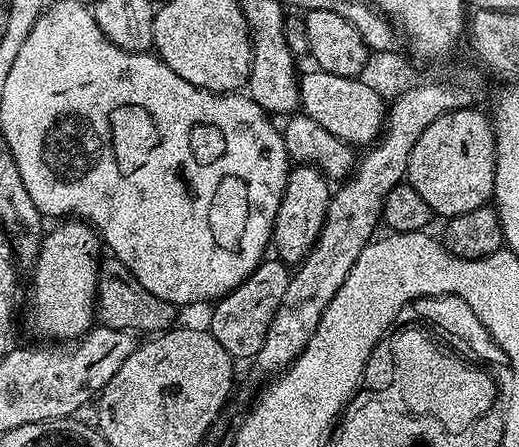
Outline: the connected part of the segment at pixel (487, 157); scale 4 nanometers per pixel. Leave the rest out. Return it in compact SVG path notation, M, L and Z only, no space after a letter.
M466 108L463 110L452 110L443 116L439 116L439 120L435 120L427 128L427 132L423 132L423 136L419 136L419 140L415 140L415 148L411 148L411 160L407 164L407 182L408 185L415 188L415 192L419 192L419 196L423 196L423 200L427 200L429 207L433 209L434 215L440 216L442 219L448 220L455 216L463 216L463 212L475 212L475 208L490 205L493 197L493 189L495 188L495 156L497 155L497 145L495 144L495 136L493 135L493 124L488 113L480 114L477 108Z

